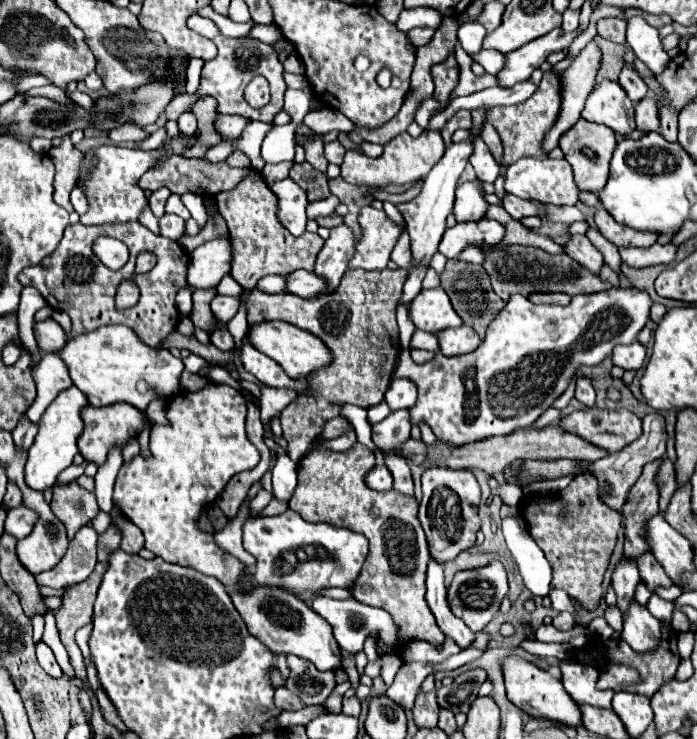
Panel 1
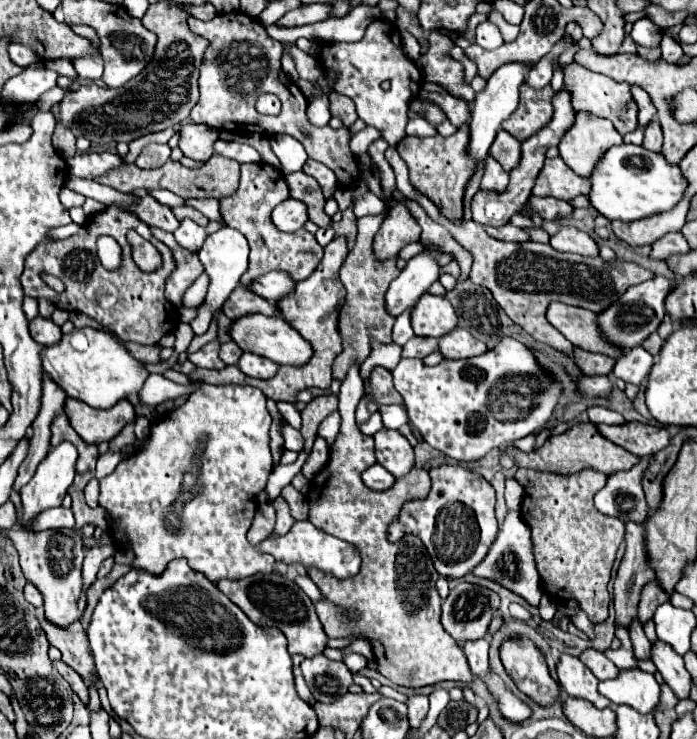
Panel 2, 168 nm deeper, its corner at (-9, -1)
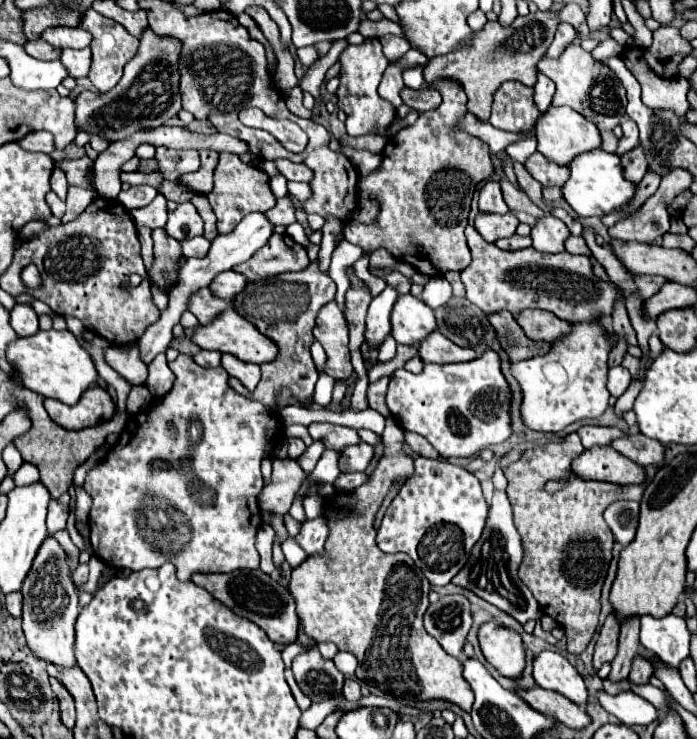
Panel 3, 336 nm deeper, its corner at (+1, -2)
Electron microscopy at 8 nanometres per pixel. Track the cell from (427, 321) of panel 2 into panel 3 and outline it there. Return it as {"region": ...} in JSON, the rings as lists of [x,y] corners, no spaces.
{"region":[[[412,294],[398,296],[392,308],[390,324],[390,334],[398,344],[418,344],[436,330],[434,310]]]}

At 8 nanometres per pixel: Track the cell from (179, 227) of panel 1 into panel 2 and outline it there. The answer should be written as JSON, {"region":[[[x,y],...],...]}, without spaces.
{"region":[[[186,219],[186,221],[180,221],[178,229],[174,231],[174,239],[178,241],[178,245],[182,245],[184,249],[188,251],[198,251],[206,239],[206,231],[204,227],[196,225],[194,221]]]}

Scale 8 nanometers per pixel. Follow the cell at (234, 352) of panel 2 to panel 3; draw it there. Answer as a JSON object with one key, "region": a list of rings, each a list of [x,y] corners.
{"region":[[[200,350],[192,356],[192,360],[198,364],[198,366],[204,366],[204,368],[214,368],[214,366],[220,366],[220,352],[210,352],[210,350]]]}

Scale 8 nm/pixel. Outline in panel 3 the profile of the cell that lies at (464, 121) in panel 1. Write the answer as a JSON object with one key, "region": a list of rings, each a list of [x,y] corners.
{"region":[[[420,88],[420,90],[400,90],[400,96],[404,100],[406,106],[418,110],[418,112],[426,112],[426,110],[436,110],[442,102],[440,92],[436,88]]]}

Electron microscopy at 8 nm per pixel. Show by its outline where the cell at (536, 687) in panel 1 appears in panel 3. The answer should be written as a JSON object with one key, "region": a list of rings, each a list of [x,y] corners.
{"region":[[[490,620],[478,628],[478,644],[484,658],[508,678],[518,678],[524,670],[524,644],[518,632]]]}

